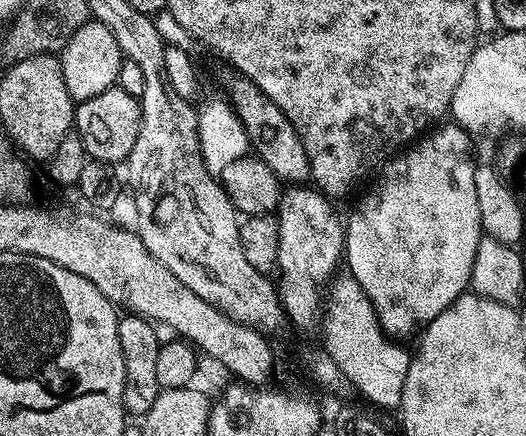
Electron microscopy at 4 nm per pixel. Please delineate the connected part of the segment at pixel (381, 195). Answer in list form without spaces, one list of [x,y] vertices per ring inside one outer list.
[[[456,124],[448,125],[449,126],[438,125],[432,132],[418,137],[404,152],[390,157],[388,161],[380,167],[380,170],[382,169],[381,179],[378,180],[377,187],[375,187],[370,194],[365,194],[358,200],[357,207],[350,212],[349,218],[347,214],[343,222],[345,227],[345,253],[343,258],[347,266],[349,262],[348,273],[360,284],[363,288],[363,292],[367,292],[371,304],[377,309],[377,318],[380,320],[381,326],[384,327],[386,333],[391,336],[409,334],[413,329],[415,329],[414,331],[418,329],[417,322],[427,324],[431,320],[435,320],[435,316],[439,316],[439,312],[446,310],[453,301],[460,298],[462,294],[470,289],[473,281],[475,252],[481,243],[483,231],[481,229],[481,221],[479,220],[479,204],[475,200],[475,162],[472,162],[473,154],[469,151],[471,136],[466,130],[461,129],[461,127]]]

